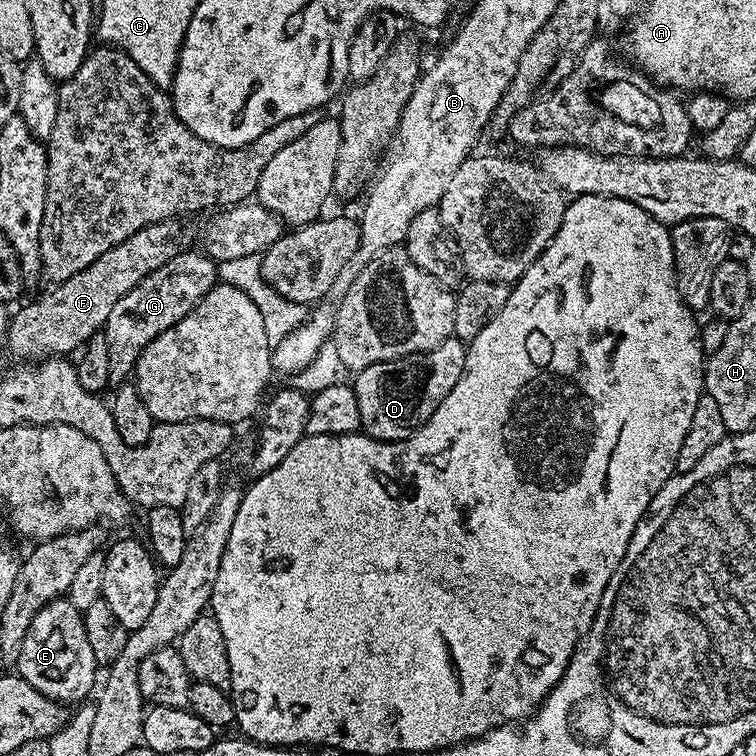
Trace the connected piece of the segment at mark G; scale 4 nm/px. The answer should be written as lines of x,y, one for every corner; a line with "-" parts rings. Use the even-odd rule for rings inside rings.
187,250
178,254
176,257
171,258
170,262
166,262
164,266
158,266
153,273
150,273
148,277
142,278
140,282
124,298
120,298
117,303
114,305
114,310
111,311
109,320
105,322
103,326
104,337
106,342
110,346
110,385
119,386
129,379
133,375
136,360
142,354
142,350
146,346
150,346
150,342
154,342
154,338
158,338
158,334
162,334
166,330
170,330
179,320
186,318
186,314
190,314
190,310
194,310
194,306
198,306
198,302
201,298
205,296
209,290
218,283
218,264
217,261
210,259
208,256
205,256
203,251
196,250

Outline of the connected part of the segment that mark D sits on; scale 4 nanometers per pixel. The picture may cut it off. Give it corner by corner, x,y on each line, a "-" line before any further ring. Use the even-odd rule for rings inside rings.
450,338
434,350
403,356
397,360
378,362
355,373
351,381
358,400
360,432
375,440
410,438
442,406
442,398
458,386
458,378
466,370
468,349
465,341

